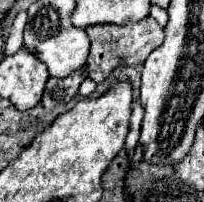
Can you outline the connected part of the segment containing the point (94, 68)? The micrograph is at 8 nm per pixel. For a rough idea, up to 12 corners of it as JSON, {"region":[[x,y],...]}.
{"region":[[145,17],[89,25],[87,75],[101,83],[121,61],[143,63],[163,41]]}

